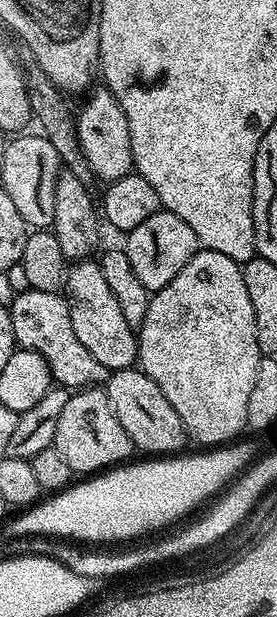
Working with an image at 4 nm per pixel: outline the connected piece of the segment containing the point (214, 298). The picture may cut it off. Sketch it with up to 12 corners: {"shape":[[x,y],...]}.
{"shape":[[206,249],[151,295],[138,366],[227,445],[257,381],[240,264]]}

